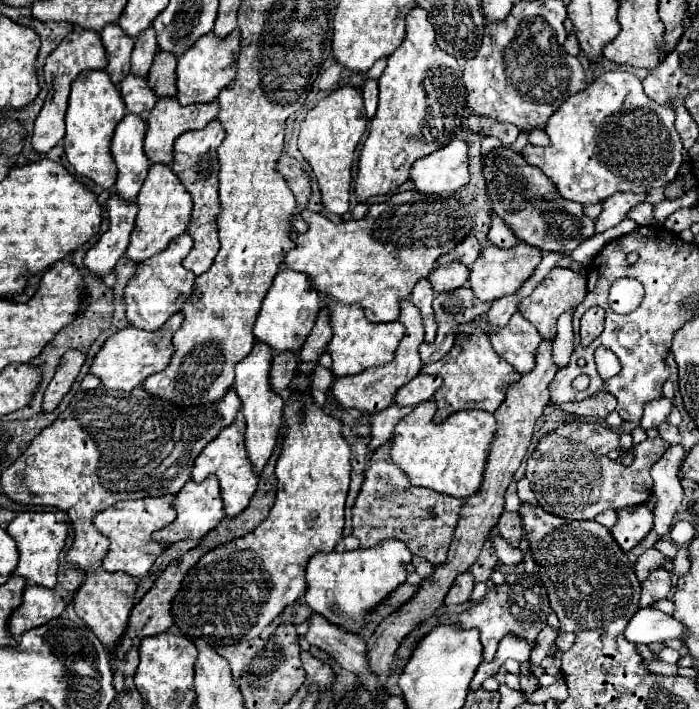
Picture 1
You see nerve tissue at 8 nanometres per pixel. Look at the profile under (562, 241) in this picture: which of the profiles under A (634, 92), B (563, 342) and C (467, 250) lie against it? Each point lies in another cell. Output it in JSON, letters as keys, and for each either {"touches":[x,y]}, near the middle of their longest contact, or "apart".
{"A":{"touches":[551,180]},"B":"apart","C":"apart"}

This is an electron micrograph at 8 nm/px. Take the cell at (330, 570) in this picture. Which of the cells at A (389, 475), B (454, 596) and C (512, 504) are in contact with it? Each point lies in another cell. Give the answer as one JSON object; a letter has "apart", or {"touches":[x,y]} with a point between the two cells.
{"A":{"touches":[400,539]},"B":"apart","C":"apart"}

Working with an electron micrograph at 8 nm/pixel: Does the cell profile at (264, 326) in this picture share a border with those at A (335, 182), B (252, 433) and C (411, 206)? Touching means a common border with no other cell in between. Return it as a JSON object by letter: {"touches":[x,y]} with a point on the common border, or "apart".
{"A":"apart","B":{"touches":[267,346]},"C":{"touches":[306,275]}}

